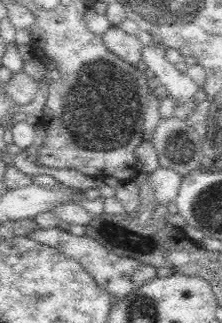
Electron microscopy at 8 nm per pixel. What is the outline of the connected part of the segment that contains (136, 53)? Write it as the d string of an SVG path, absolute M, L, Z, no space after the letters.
M111 27L101 35L107 51L117 58L135 66L142 60L142 44L135 36L127 35L121 27Z

